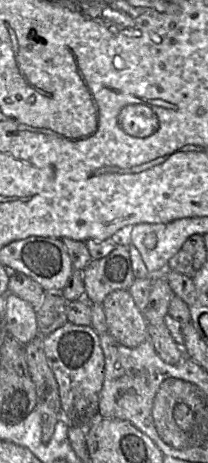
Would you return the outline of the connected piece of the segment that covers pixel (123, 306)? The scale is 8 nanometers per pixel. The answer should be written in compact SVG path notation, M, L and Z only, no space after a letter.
M115 290L102 302L107 333L127 348L148 340L148 323L127 290Z

